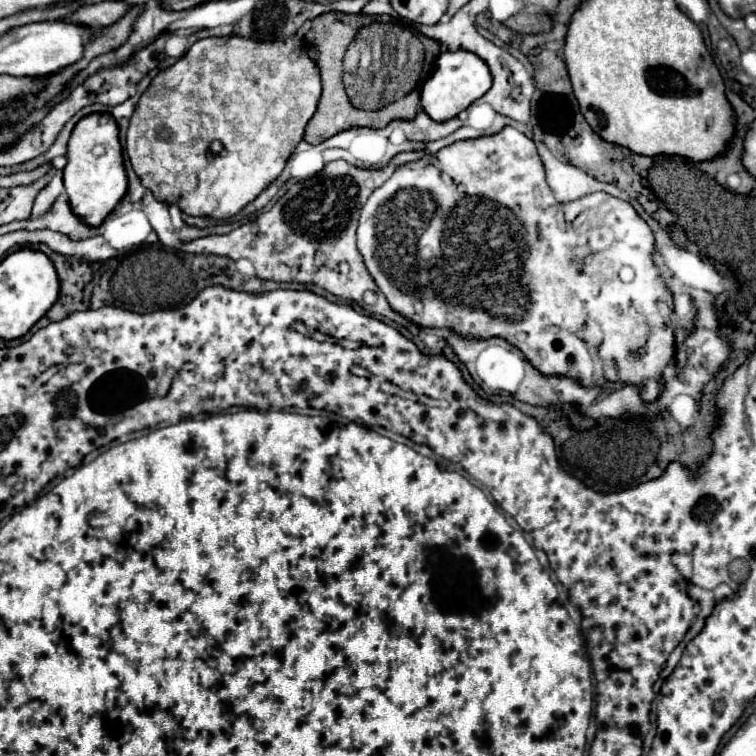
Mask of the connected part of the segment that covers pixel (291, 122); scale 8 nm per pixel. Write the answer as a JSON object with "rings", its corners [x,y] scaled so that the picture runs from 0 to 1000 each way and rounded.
{"rings":[[[316,46],[306,49],[271,49],[258,54],[250,67],[226,89],[210,94],[194,120],[187,126],[179,149],[171,160],[171,173],[168,173],[168,205],[173,210],[173,218],[179,229],[187,234],[189,245],[200,250],[205,263],[218,266],[218,269],[231,269],[242,282],[250,284],[263,284],[263,287],[284,287],[284,290],[298,290],[308,287],[316,282],[329,266],[335,266],[358,239],[366,237],[366,231],[374,226],[382,205],[390,200],[393,189],[401,184],[403,165],[414,155],[419,136],[425,128],[425,99],[419,83],[409,75],[409,65],[401,49],[382,46],[377,52],[364,52],[364,54],[337,54]]]}

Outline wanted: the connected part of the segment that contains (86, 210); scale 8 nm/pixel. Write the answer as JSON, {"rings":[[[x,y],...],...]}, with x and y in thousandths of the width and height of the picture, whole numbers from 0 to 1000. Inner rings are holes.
{"rings":[[[120,149],[110,155],[91,184],[87,202],[89,218],[83,224],[86,253],[91,269],[102,284],[120,300],[134,298],[134,292],[152,276],[168,253],[168,229],[163,216],[163,200],[157,189],[157,168],[144,149]]]}

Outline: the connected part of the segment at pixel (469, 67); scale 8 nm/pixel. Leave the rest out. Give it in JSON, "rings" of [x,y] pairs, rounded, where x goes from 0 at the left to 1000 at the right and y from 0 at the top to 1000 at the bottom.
{"rings":[[[615,65],[586,67],[575,81],[573,97],[560,110],[560,118],[557,118],[560,144],[575,160],[599,157],[602,152],[607,152],[607,147],[618,144],[628,131],[639,128],[649,118],[649,107],[652,107],[649,94],[634,73],[628,73],[623,67],[615,67]]]}

